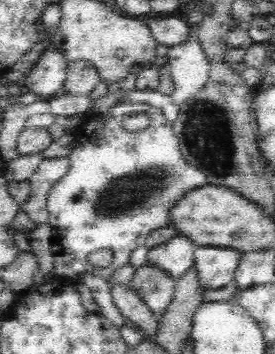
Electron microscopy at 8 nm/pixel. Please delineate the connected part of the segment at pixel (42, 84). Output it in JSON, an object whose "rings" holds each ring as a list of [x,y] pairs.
{"rings":[[[58,48],[45,51],[21,81],[24,91],[32,91],[39,100],[52,97],[64,85],[68,60]]]}

